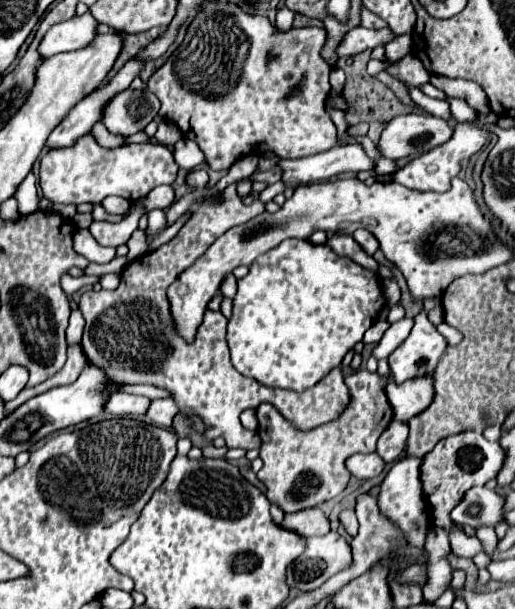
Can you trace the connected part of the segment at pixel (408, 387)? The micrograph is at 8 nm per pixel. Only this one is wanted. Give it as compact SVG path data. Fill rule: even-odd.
M413 378L411 382L403 384L387 384L387 398L393 406L393 418L399 422L407 422L407 418L413 418L421 414L429 402L433 402L433 386L431 378Z

